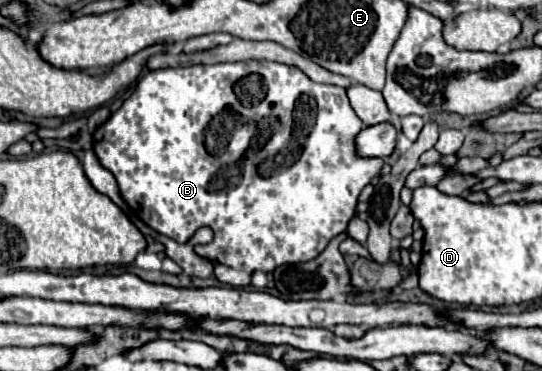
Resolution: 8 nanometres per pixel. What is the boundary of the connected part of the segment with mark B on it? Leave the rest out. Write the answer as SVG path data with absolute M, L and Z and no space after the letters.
M239 61L239 63L215 63L215 65L191 65L191 67L177 67L177 69L155 69L141 77L133 89L133 93L123 101L119 111L115 111L105 125L101 125L93 133L93 149L105 169L109 169L121 189L121 197L125 203L157 233L177 241L187 243L193 233L209 225L215 233L215 239L209 245L195 245L195 253L207 257L209 261L223 263L227 267L243 269L243 271L275 271L281 265L289 263L303 263L315 259L327 243L347 229L349 219L355 215L357 197L367 183L375 175L379 175L383 167L381 157L359 157L355 153L355 137L359 129L363 129L363 121L357 117L353 107L349 105L347 91L337 85L325 85L311 81L301 69L275 63L275 61Z

